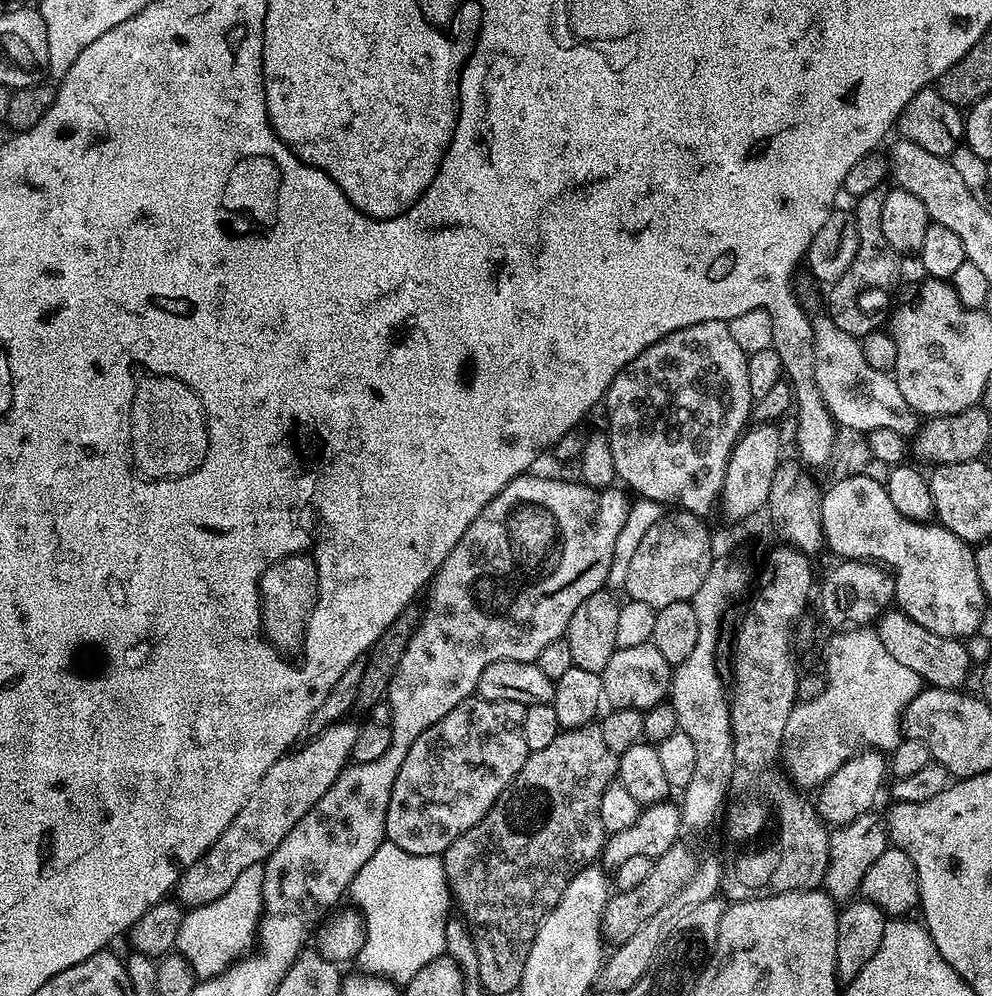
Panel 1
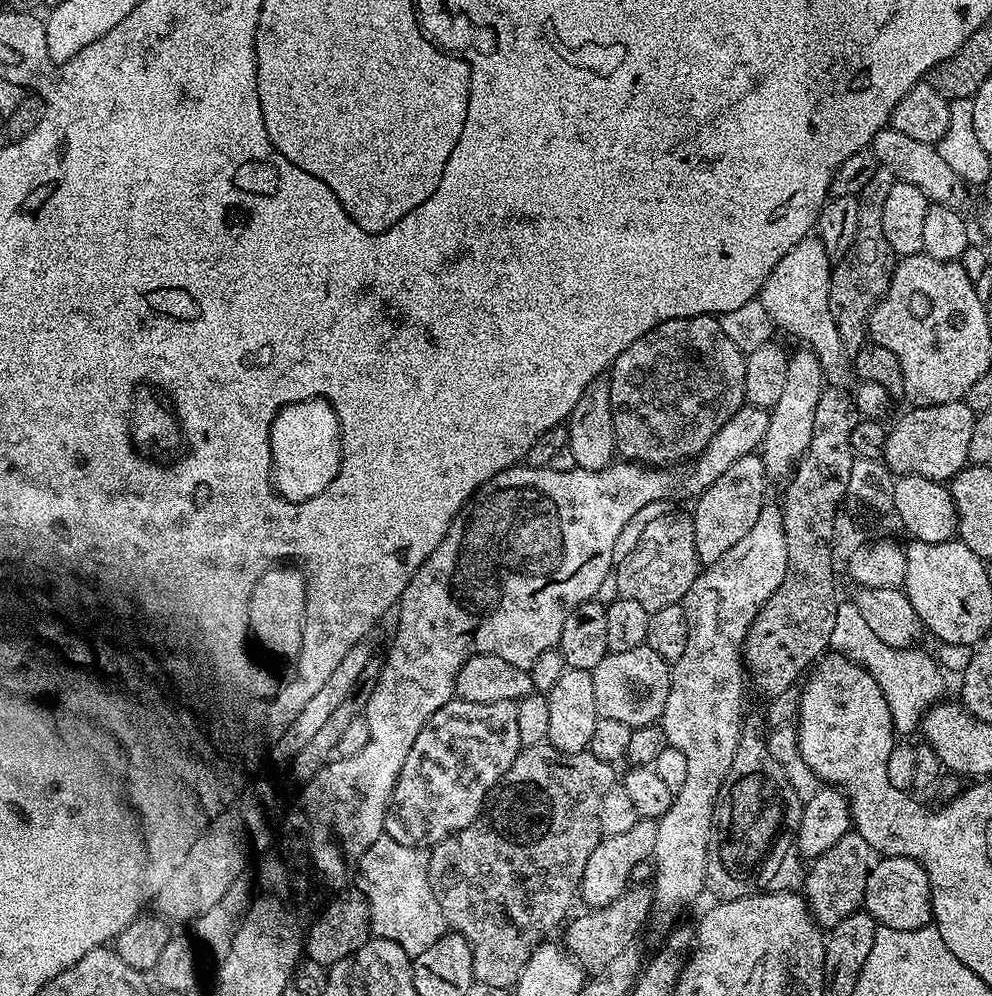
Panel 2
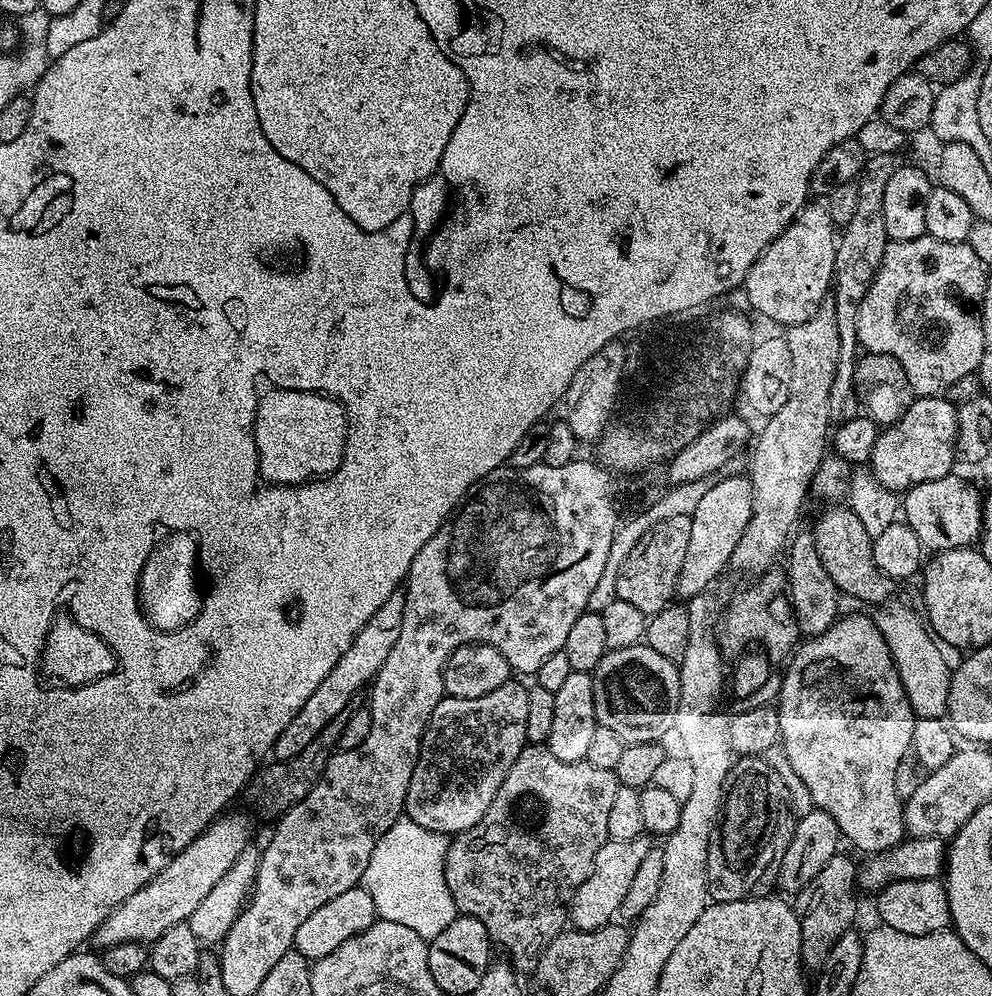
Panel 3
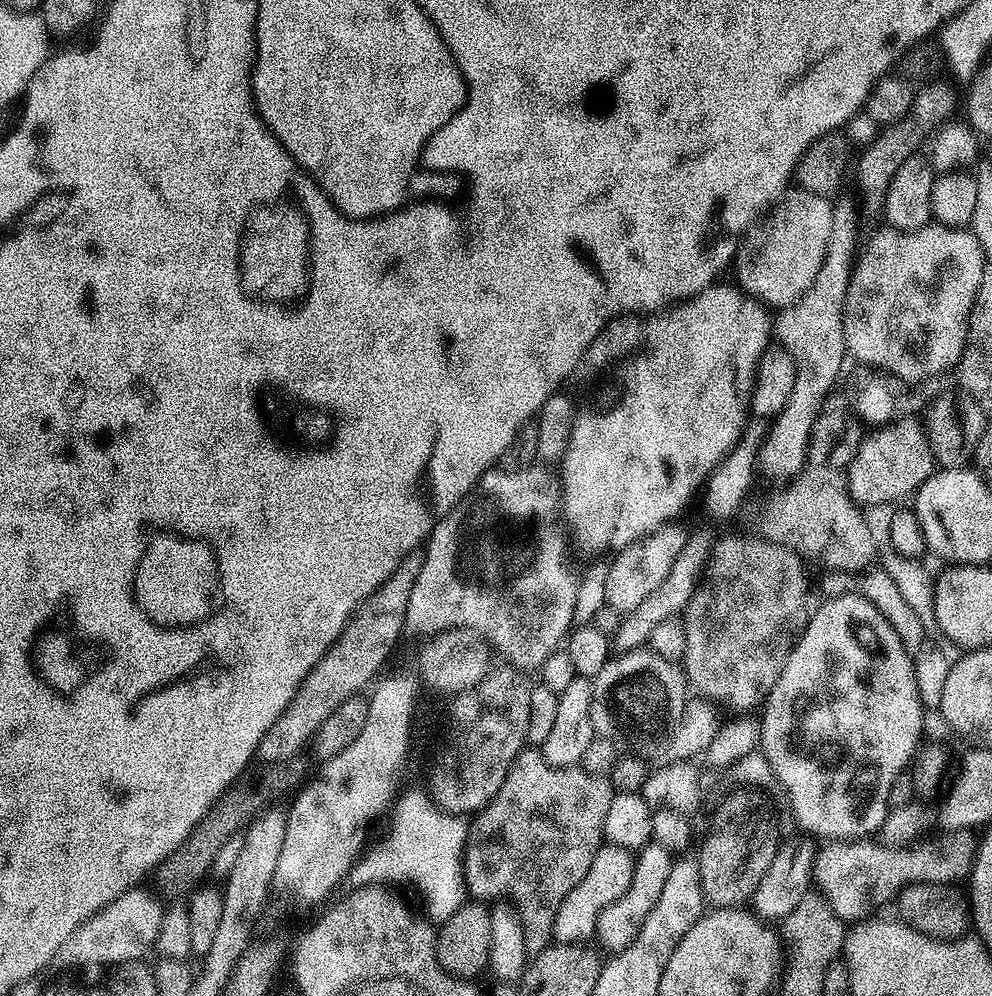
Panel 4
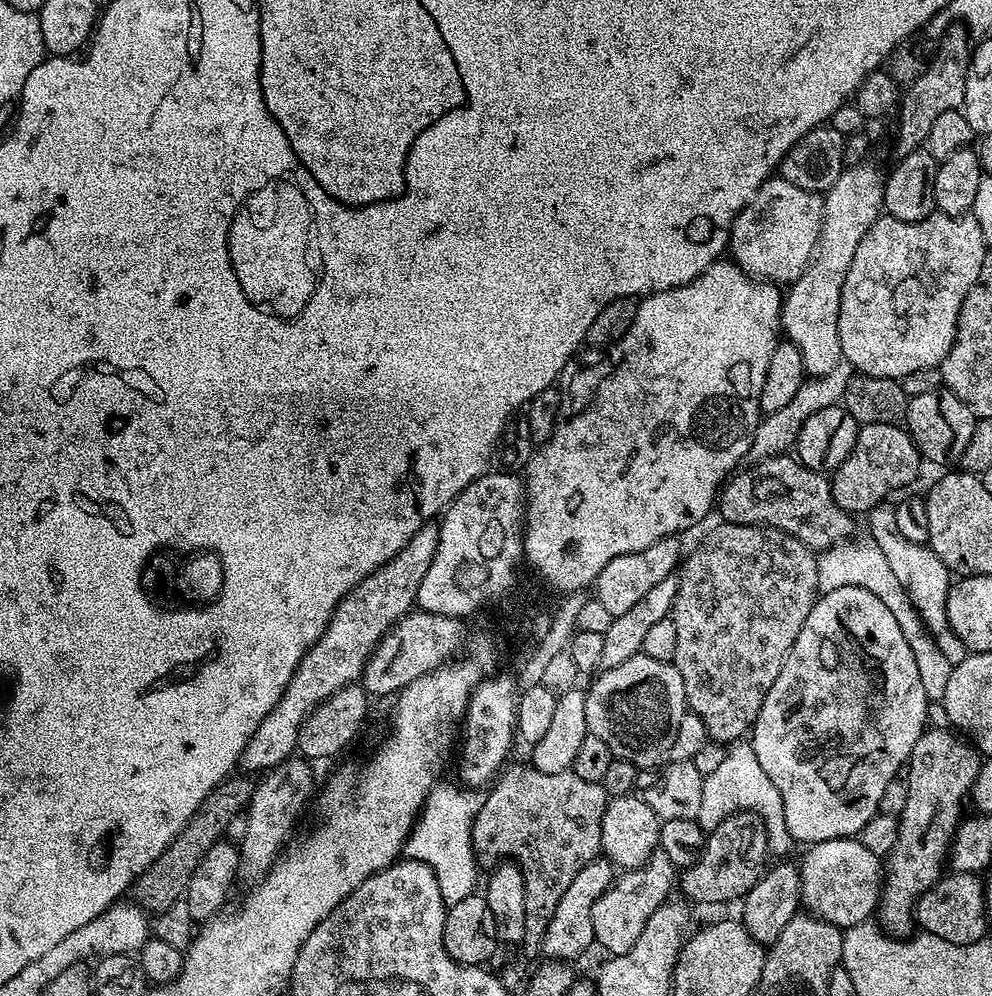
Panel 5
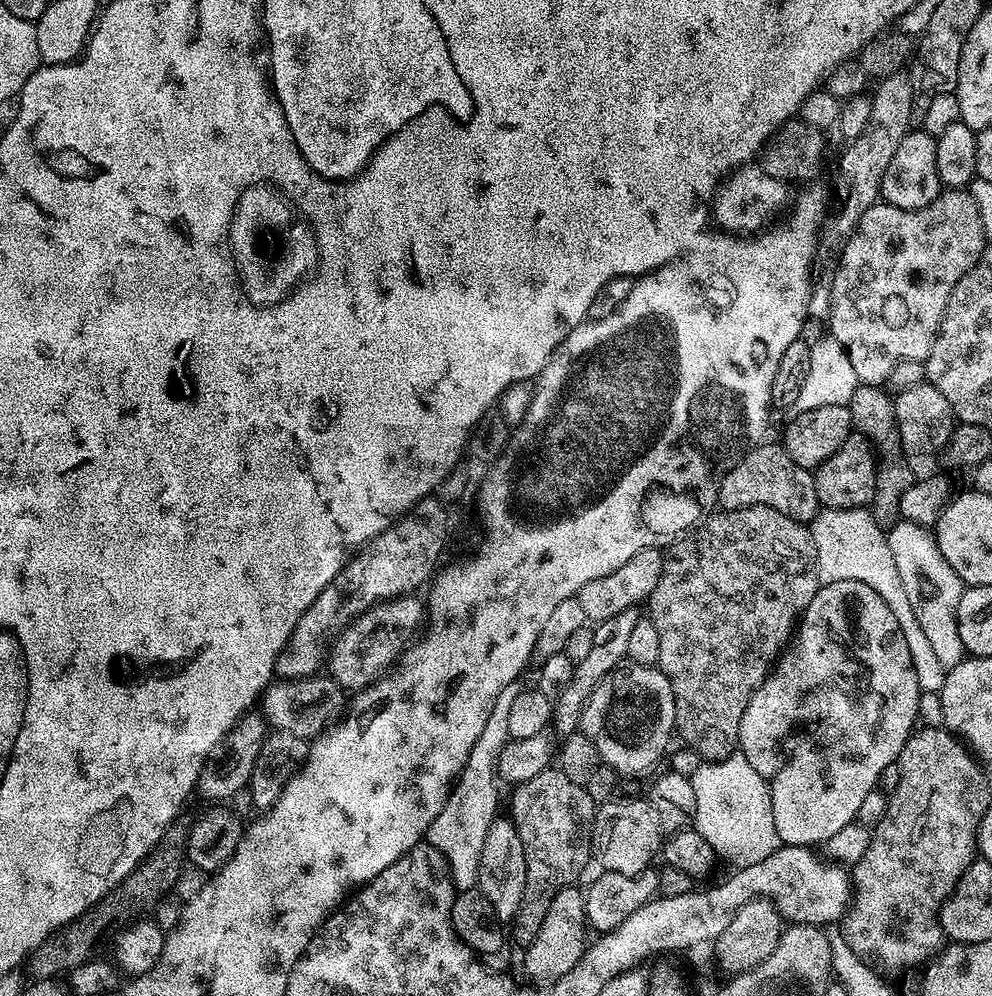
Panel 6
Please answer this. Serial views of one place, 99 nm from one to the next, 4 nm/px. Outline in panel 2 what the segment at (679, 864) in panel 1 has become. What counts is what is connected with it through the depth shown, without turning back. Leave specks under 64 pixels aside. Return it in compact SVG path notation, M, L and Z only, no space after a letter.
M632 886L610 906L584 910L581 916L573 915L563 929L563 932L565 931L564 940L562 939L563 947L567 948L571 956L585 969L604 970L614 958L633 947L631 944L635 942L640 927L653 915L653 895L651 887Z

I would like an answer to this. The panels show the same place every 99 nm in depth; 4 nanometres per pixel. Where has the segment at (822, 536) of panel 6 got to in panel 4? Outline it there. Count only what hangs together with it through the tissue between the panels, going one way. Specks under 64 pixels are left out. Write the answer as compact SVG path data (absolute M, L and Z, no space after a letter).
M870 570L857 580L860 581L854 585L855 591L866 597L876 607L878 614L882 614L882 618L886 618L886 622L894 626L894 634L898 634L902 646L910 654L921 704L928 710L939 709L942 702L942 690L946 686L946 674L950 667L946 654L938 650L935 639L926 630L926 626L922 626L922 618L918 618L918 614L914 614L914 609L904 601L898 585L894 583L894 578L890 578L890 574L882 570Z

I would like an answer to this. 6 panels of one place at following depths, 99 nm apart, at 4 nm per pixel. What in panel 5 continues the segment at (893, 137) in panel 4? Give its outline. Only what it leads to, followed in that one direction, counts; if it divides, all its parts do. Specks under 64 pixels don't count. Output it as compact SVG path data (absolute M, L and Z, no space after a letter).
M957 22L944 30L943 36L941 36L938 40L938 43L935 45L937 46L936 52L934 48L934 55L929 59L928 63L924 65L924 72L922 75L919 76L918 79L915 80L910 85L907 85L906 91L908 92L905 94L903 93L902 99L899 101L898 104L898 113L900 112L900 121L896 124L896 141L893 142L892 148L896 151L895 155L897 157L905 156L906 154L910 154L914 151L915 148L922 148L925 147L927 142L927 135L930 134L930 130L933 129L934 122L937 121L937 117L941 116L946 110L956 110L956 109L963 109L964 106L964 95L966 94L966 78L968 77L968 65L970 63L970 44L968 48L968 40L970 41L970 33L967 28L964 27L963 24Z

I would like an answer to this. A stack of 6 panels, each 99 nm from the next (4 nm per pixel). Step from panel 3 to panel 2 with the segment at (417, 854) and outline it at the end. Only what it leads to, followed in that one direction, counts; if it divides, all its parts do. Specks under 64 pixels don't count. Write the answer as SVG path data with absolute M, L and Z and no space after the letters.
M391 835L379 836L370 850L366 850L364 857L358 865L358 880L362 885L362 891L367 896L369 911L372 914L372 929L379 939L398 942L409 954L425 952L446 931L444 911L440 905L439 895L434 887L433 877L430 875L430 856L423 847L413 846L403 839L391 840Z

